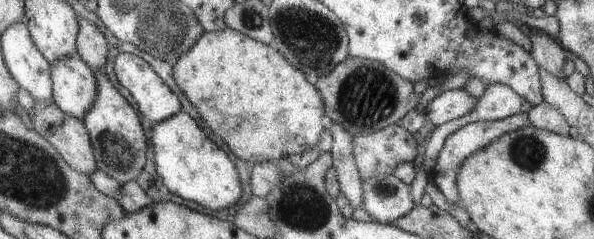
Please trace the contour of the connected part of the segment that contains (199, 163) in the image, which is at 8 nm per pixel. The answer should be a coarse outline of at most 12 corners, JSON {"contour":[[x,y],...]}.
{"contour":[[186,112],[151,128],[170,193],[238,203],[234,164]]}

